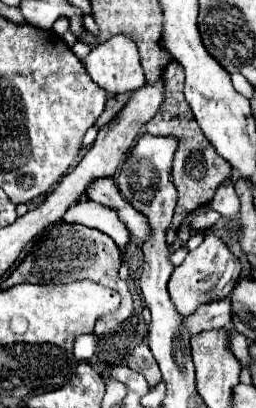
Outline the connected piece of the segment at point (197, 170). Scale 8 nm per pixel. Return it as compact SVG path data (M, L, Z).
M173 59L167 67L165 67L165 101L161 105L161 109L157 111L157 115L147 123L147 131L151 135L177 135L179 137L179 147L175 151L175 161L173 161L173 183L177 187L179 199L177 199L177 213L175 213L175 221L167 231L167 243L173 245L175 237L177 237L177 227L179 227L179 219L181 213L189 215L191 211L203 207L205 203L209 203L217 191L217 187L229 177L231 173L231 165L223 159L217 157L217 151L213 149L213 145L209 145L209 139L201 133L201 127L197 125L189 103L183 97L183 69L181 65Z

